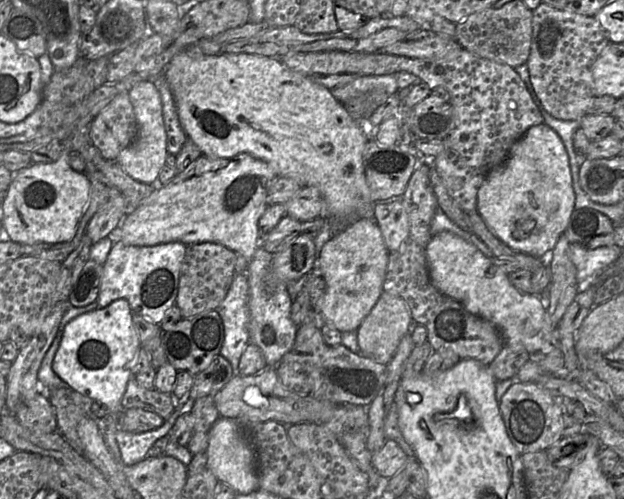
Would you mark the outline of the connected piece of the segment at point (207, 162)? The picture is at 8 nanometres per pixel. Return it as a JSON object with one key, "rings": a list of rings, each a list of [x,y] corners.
{"rings":[[[246,153],[230,158],[207,157],[202,155],[192,162],[183,172],[176,174],[176,176],[169,183],[155,188],[147,198],[145,198],[131,213],[127,214],[123,218],[118,227],[115,228],[108,236],[112,239],[113,243],[116,241],[121,241],[125,245],[132,246],[152,246],[172,241],[179,241],[185,245],[201,242],[212,242],[223,245],[235,253],[241,254],[247,259],[249,264],[255,251],[259,247],[258,220],[268,207],[266,201],[268,186],[276,176],[277,175],[275,172],[266,162]]]}

